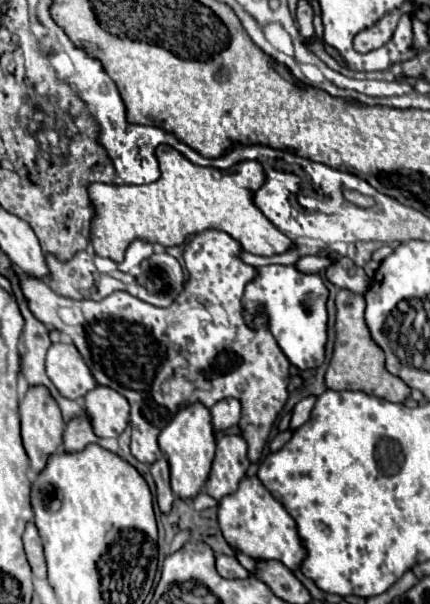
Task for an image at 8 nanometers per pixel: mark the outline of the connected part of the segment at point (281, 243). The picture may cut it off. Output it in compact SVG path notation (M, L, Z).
M165 145L157 147L161 163L161 179L149 185L101 185L91 183L89 195L95 203L93 219L93 251L101 257L121 261L127 247L135 241L159 243L163 247L181 245L187 235L203 229L217 229L237 239L245 251L253 255L281 255L295 247L295 243L279 231L255 205L253 195L265 185L267 175L257 161L245 161L229 171L215 167L199 167L183 153Z

